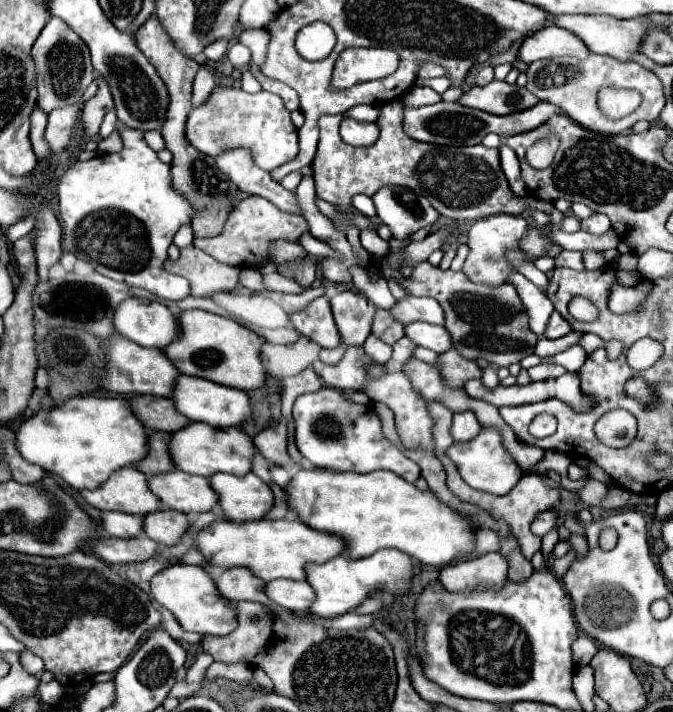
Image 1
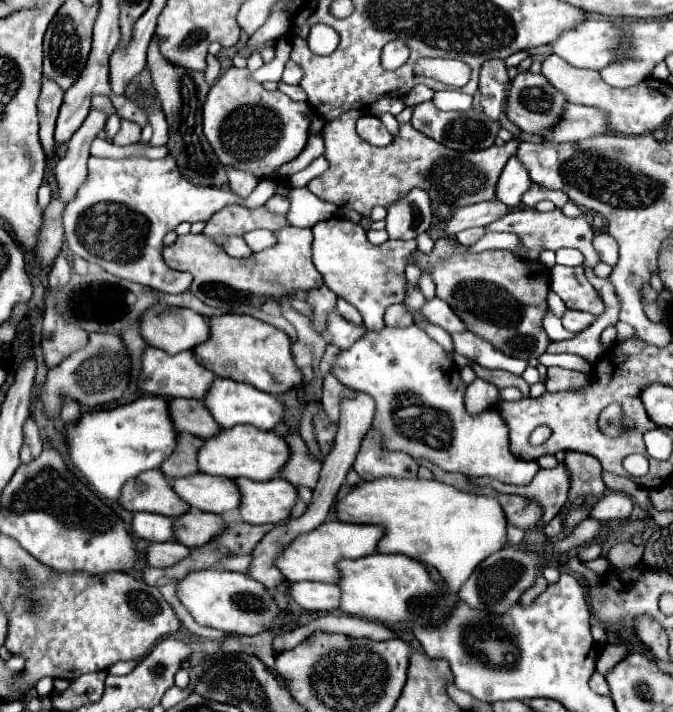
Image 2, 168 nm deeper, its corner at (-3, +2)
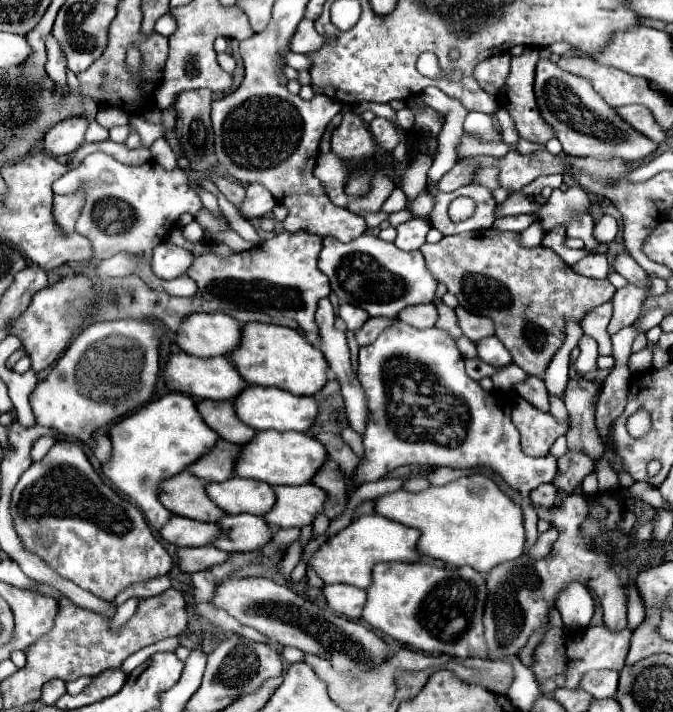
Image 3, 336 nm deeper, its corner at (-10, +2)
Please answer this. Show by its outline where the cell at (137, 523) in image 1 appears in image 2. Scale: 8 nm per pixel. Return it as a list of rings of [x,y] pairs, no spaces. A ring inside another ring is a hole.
[[[135,513],[131,521],[131,531],[135,537],[145,541],[171,541],[173,519],[157,513]]]

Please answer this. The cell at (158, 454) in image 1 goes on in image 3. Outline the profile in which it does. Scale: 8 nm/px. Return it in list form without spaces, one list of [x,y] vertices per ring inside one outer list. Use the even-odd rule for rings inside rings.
[[[220,441],[208,455],[198,459],[194,465],[188,467],[188,471],[206,483],[220,483],[230,477],[234,477],[234,463],[238,459],[240,447],[234,443]]]

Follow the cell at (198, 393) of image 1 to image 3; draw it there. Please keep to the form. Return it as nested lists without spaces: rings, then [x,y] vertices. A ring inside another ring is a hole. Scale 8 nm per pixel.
[[[250,385],[238,399],[234,401],[234,407],[238,411],[238,417],[244,423],[250,423],[254,429],[274,429],[274,431],[308,431],[314,425],[314,419],[318,415],[318,403],[316,397],[298,397],[290,391],[276,389],[276,387],[260,387]]]

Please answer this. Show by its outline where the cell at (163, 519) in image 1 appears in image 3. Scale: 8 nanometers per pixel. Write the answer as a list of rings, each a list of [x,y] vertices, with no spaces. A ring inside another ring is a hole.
[[[226,515],[220,519],[222,535],[214,545],[228,553],[258,551],[272,539],[272,527],[258,515]]]

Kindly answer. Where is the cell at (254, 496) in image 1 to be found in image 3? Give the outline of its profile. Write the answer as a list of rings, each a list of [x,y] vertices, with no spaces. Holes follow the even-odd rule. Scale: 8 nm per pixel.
[[[314,483],[306,485],[280,485],[274,487],[276,505],[264,515],[274,527],[304,527],[314,521],[318,513],[324,511],[324,501],[328,495]]]

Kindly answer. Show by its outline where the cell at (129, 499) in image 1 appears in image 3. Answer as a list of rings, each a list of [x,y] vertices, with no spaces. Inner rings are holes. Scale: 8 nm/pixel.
[[[184,471],[160,485],[160,501],[176,515],[196,521],[220,521],[226,513],[206,495],[206,483]]]

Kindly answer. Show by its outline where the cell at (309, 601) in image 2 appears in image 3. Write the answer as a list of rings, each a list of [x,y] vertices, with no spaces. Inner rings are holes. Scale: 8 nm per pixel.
[[[326,585],[324,595],[328,601],[328,607],[344,615],[348,619],[360,621],[362,619],[362,607],[366,605],[366,591],[352,587],[352,585]]]

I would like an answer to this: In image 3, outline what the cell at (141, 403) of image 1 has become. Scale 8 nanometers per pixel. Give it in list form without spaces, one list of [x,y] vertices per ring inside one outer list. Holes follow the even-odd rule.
[[[204,399],[198,405],[198,411],[202,415],[202,419],[224,439],[230,443],[238,443],[238,445],[246,445],[254,439],[254,435],[258,433],[254,427],[248,427],[246,423],[242,423],[234,411],[234,401],[210,401]]]

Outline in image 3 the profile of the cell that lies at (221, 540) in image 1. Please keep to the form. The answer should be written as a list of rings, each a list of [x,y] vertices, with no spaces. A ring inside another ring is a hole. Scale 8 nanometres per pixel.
[[[378,513],[376,515],[364,515],[356,521],[352,521],[340,533],[328,537],[328,541],[324,541],[318,547],[318,551],[312,555],[312,559],[308,561],[308,567],[312,567],[322,577],[322,581],[326,585],[346,583],[346,585],[366,589],[366,587],[370,587],[372,567],[376,563],[392,563],[392,561],[416,563],[420,559],[420,555],[416,551],[418,539],[420,539],[418,529],[406,527],[406,525],[396,523],[392,519],[386,519]]]

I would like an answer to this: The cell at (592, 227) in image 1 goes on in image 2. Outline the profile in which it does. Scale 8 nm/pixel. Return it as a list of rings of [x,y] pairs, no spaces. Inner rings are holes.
[[[597,231],[595,233],[595,239],[593,239],[593,247],[595,251],[599,253],[601,261],[615,267],[617,259],[619,259],[619,253],[617,253],[617,243],[615,239],[611,239],[611,235],[607,231]]]

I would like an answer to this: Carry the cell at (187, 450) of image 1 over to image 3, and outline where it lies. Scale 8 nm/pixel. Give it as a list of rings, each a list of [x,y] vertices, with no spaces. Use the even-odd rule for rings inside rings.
[[[258,431],[254,441],[246,443],[242,447],[242,455],[236,463],[238,477],[250,477],[264,481],[272,487],[276,485],[304,485],[312,481],[314,473],[318,473],[318,467],[326,463],[328,451],[326,447],[306,435],[306,433],[278,433],[278,431]]]

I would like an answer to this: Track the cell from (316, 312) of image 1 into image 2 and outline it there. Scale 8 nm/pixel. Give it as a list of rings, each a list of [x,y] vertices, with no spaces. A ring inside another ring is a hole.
[[[331,311],[327,315],[327,327],[325,327],[325,333],[329,335],[329,343],[339,347],[339,349],[347,349],[351,347],[363,333],[365,333],[365,327],[357,327],[349,321],[345,321],[341,315],[337,315],[335,311]]]

